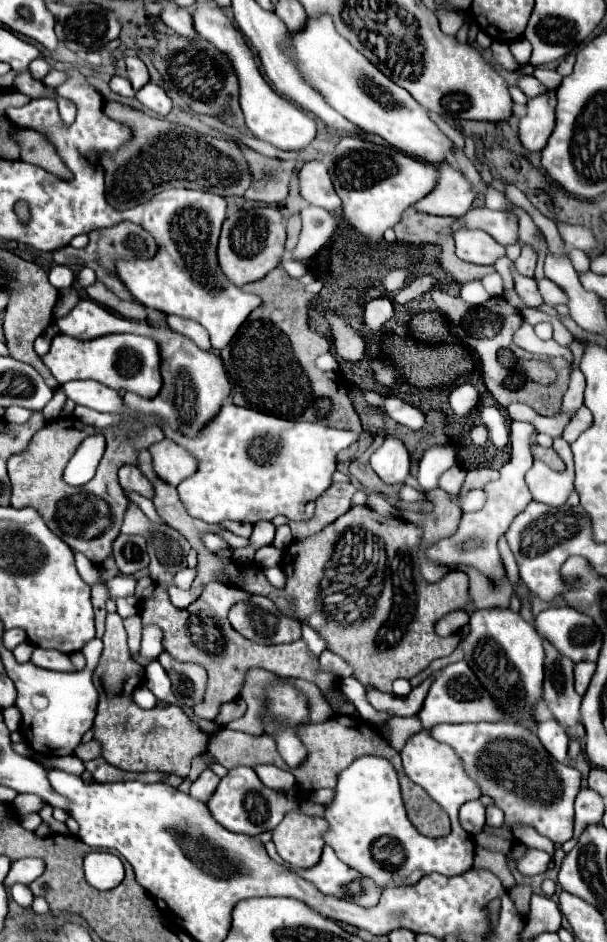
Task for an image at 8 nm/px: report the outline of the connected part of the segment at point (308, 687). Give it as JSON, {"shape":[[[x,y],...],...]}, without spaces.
{"shape":[[[293,680],[293,684],[301,690],[305,690],[311,698],[311,722],[323,722],[327,718],[333,716],[333,710],[323,702],[323,698],[317,692],[317,686],[313,682],[305,682],[305,680]]]}

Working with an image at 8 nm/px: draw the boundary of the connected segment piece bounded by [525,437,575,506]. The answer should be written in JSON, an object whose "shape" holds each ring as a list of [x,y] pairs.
{"shape":[[[562,437],[554,439],[553,448],[565,462],[566,470],[555,472],[545,462],[535,458],[525,481],[533,494],[533,500],[549,506],[561,506],[567,502],[571,490],[575,489],[575,466],[570,445]]]}

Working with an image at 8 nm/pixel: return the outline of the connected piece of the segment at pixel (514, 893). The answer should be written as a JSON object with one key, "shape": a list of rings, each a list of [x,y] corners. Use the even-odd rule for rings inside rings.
{"shape":[[[515,886],[509,890],[509,896],[513,898],[517,910],[525,916],[529,912],[529,898],[531,898],[531,888],[529,886]]]}

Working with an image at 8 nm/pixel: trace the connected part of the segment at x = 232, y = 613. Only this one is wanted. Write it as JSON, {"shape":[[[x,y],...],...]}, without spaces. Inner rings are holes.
{"shape":[[[251,596],[247,602],[239,602],[231,606],[229,610],[229,624],[243,634],[245,638],[257,642],[257,644],[283,644],[283,642],[293,642],[301,638],[301,624],[295,620],[289,620],[281,616],[275,608],[275,604],[269,598],[263,596]]]}

